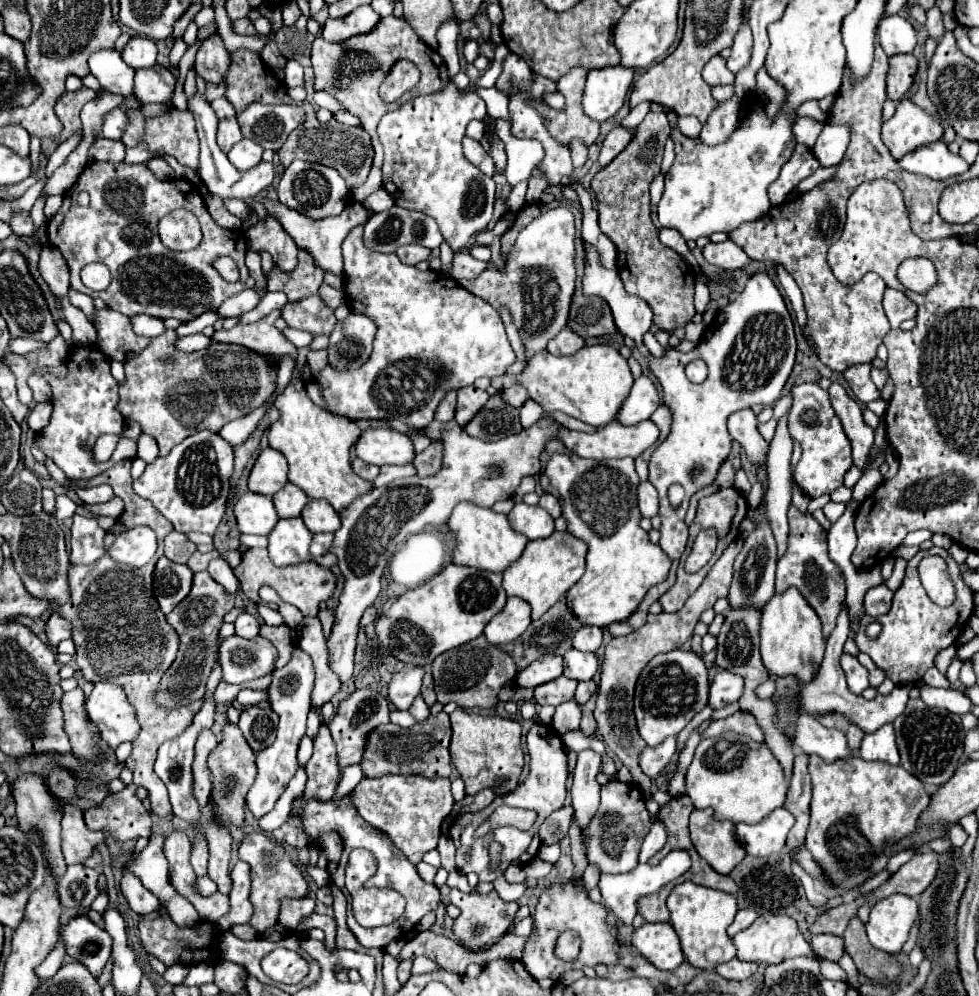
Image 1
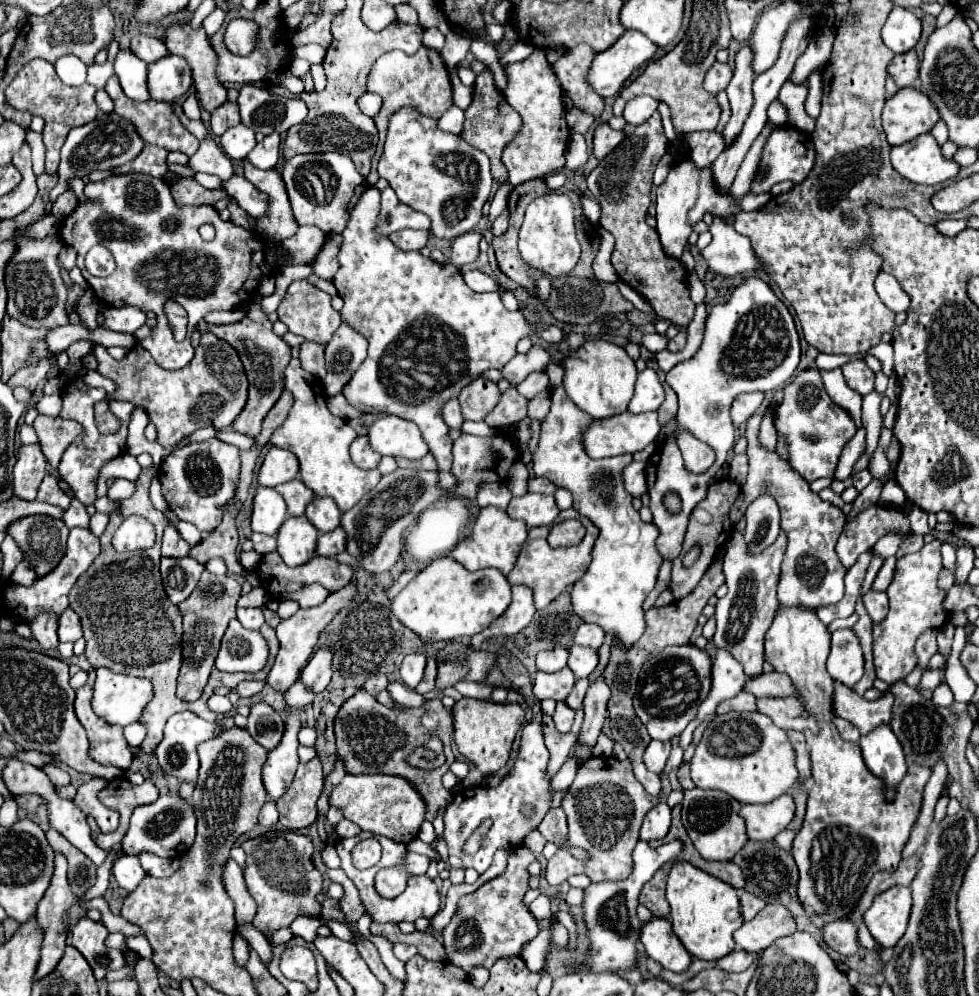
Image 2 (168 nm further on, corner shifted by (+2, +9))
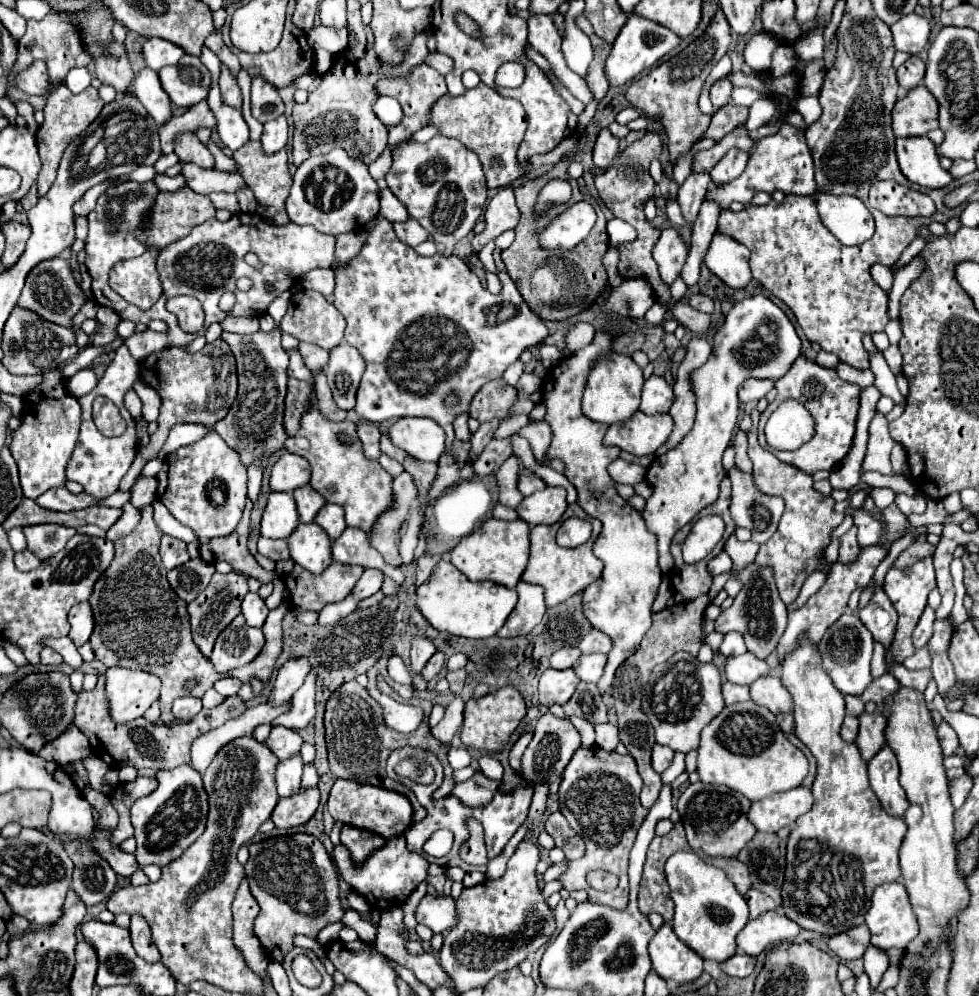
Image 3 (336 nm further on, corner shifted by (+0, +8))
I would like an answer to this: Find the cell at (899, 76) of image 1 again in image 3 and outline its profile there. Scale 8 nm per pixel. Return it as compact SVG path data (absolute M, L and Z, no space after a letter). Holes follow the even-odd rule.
M916 55L910 57L910 59L908 59L904 65L900 65L898 71L896 71L900 87L906 89L906 91L910 91L910 89L914 89L916 85L920 85L922 79L924 79L924 69L926 69L926 65L924 65L924 61L922 61L920 57L916 57Z

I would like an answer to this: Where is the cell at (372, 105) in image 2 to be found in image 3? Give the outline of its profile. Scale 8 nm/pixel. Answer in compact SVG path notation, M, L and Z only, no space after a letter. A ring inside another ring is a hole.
M386 96L377 99L373 110L384 125L394 125L394 123L398 123L398 121L402 119L402 107L400 107L400 103L392 97Z

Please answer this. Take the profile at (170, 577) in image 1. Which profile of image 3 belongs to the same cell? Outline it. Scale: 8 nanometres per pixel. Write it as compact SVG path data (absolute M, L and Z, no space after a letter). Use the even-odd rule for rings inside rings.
M190 559L182 567L170 569L168 581L170 581L170 587L178 593L178 597L190 603L198 597L198 583L202 593L208 587L212 575L214 575L214 565L208 565L202 559Z

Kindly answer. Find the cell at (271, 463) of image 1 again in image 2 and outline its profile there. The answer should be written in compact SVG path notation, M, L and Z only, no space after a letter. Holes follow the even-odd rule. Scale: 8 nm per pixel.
M270 448L270 452L264 458L264 464L260 468L258 482L262 486L274 488L278 484L294 480L298 476L298 470L300 470L300 464L298 464L296 456L292 456L284 448Z

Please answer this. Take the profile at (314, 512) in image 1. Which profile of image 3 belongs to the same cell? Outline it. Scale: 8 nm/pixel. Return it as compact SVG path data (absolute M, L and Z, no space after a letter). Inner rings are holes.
M326 503L318 515L314 517L314 523L318 523L330 539L338 539L342 535L342 531L346 529L346 523L344 523L344 509L340 505L334 505L334 503Z

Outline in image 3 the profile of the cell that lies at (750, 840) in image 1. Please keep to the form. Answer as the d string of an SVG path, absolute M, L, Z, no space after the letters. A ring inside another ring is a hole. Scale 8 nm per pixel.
M796 787L762 801L754 801L748 811L748 819L762 833L778 833L782 827L794 825L794 821L810 811L810 807L812 791L806 787Z

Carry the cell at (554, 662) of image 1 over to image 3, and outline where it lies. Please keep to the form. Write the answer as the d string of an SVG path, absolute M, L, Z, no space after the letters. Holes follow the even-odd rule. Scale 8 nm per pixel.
M562 647L550 657L550 667L552 669L568 669L578 661L580 655L582 653L578 647Z

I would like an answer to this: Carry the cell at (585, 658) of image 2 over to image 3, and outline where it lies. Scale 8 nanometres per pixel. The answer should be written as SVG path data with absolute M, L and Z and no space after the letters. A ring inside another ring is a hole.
M592 653L592 655L582 655L582 657L578 659L578 663L574 665L574 671L576 671L576 675L578 675L582 681L596 683L596 681L602 677L604 665L606 665L606 655L602 655L602 653Z

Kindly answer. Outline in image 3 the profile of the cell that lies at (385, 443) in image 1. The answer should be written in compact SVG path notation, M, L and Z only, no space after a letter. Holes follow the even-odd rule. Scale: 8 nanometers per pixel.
M404 417L386 431L390 441L418 461L438 461L444 451L444 433L432 419Z

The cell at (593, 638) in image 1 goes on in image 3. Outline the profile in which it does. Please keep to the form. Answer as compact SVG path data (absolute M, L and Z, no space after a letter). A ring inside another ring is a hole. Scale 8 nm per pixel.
M592 629L588 635L584 635L578 647L582 653L608 653L612 649L612 639L606 633Z

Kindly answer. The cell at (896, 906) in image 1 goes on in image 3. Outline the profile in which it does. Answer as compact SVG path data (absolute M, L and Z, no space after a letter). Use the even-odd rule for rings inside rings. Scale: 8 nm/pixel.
M884 883L874 889L872 907L866 913L866 925L872 933L872 945L880 949L904 949L918 935L918 919L910 907L910 897L906 895L906 887L902 883Z

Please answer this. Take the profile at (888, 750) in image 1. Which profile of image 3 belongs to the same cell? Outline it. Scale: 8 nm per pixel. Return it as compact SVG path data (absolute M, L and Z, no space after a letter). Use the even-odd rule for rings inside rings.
M884 745L870 761L868 761L868 777L872 791L880 799L882 807L890 815L904 815L908 801L906 793L898 783L900 767L894 751Z

